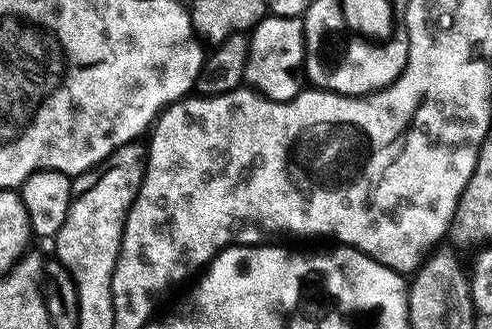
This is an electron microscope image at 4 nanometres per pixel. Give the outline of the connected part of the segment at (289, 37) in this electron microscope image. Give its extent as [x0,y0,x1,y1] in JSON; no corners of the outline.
[244,16,306,102]

